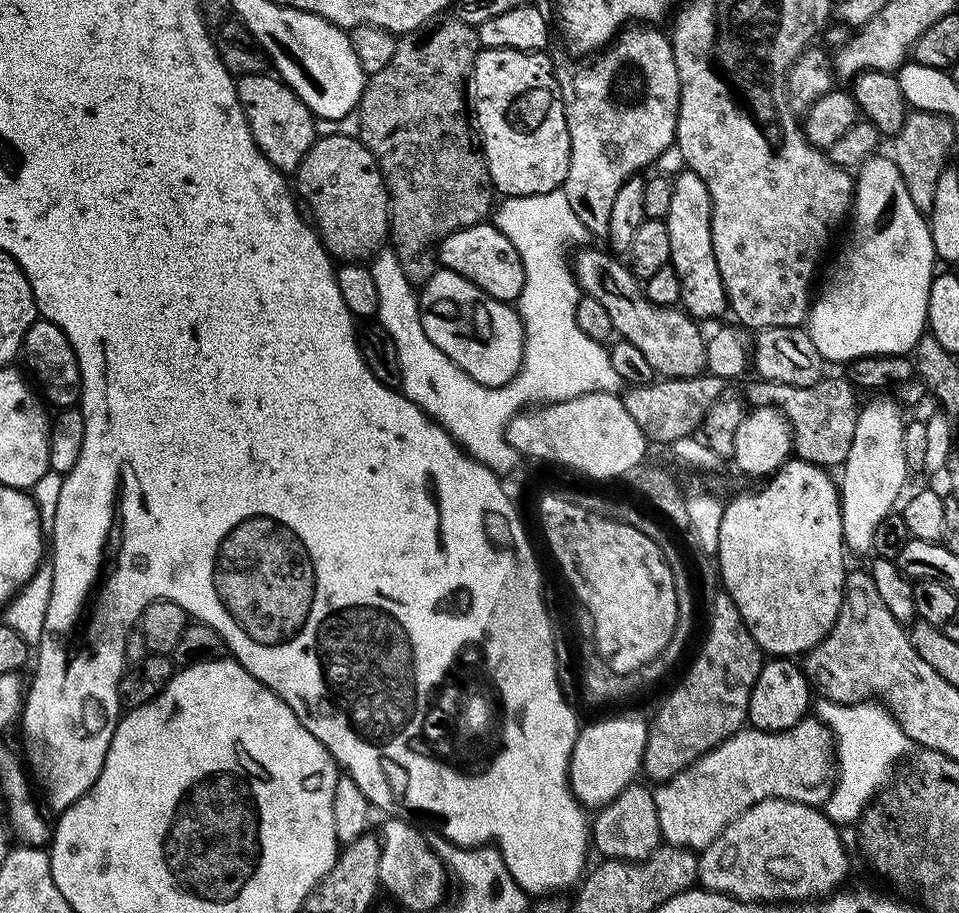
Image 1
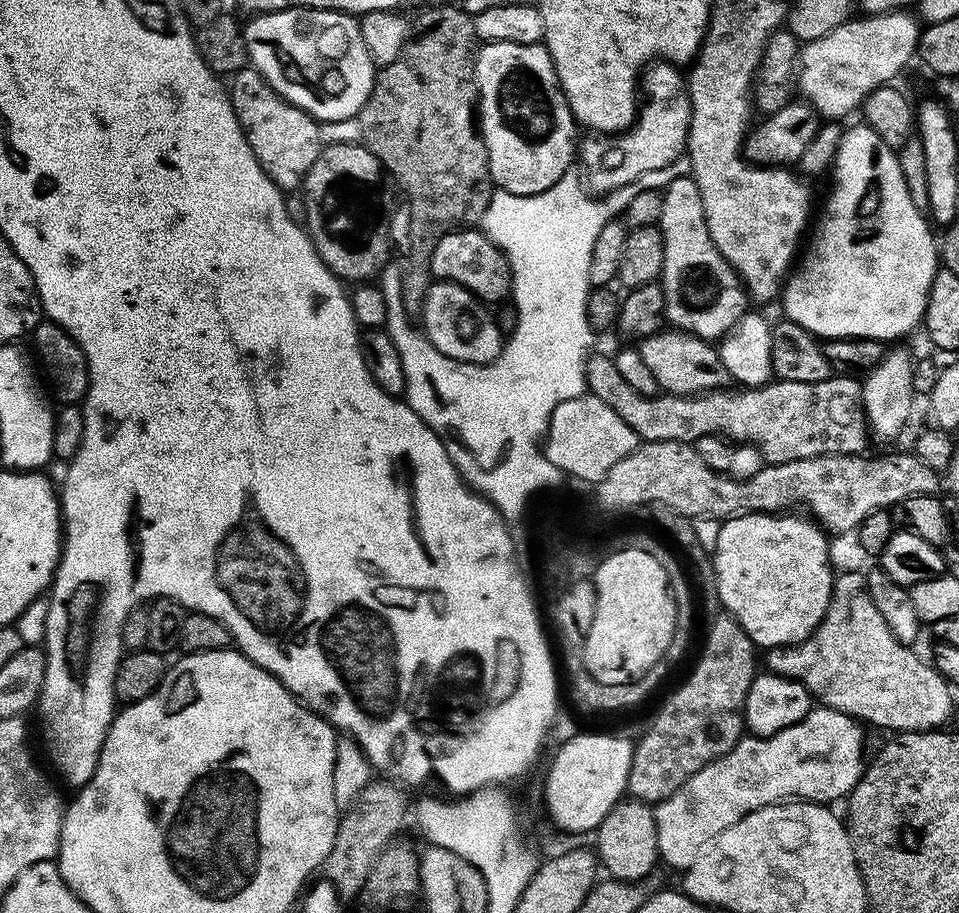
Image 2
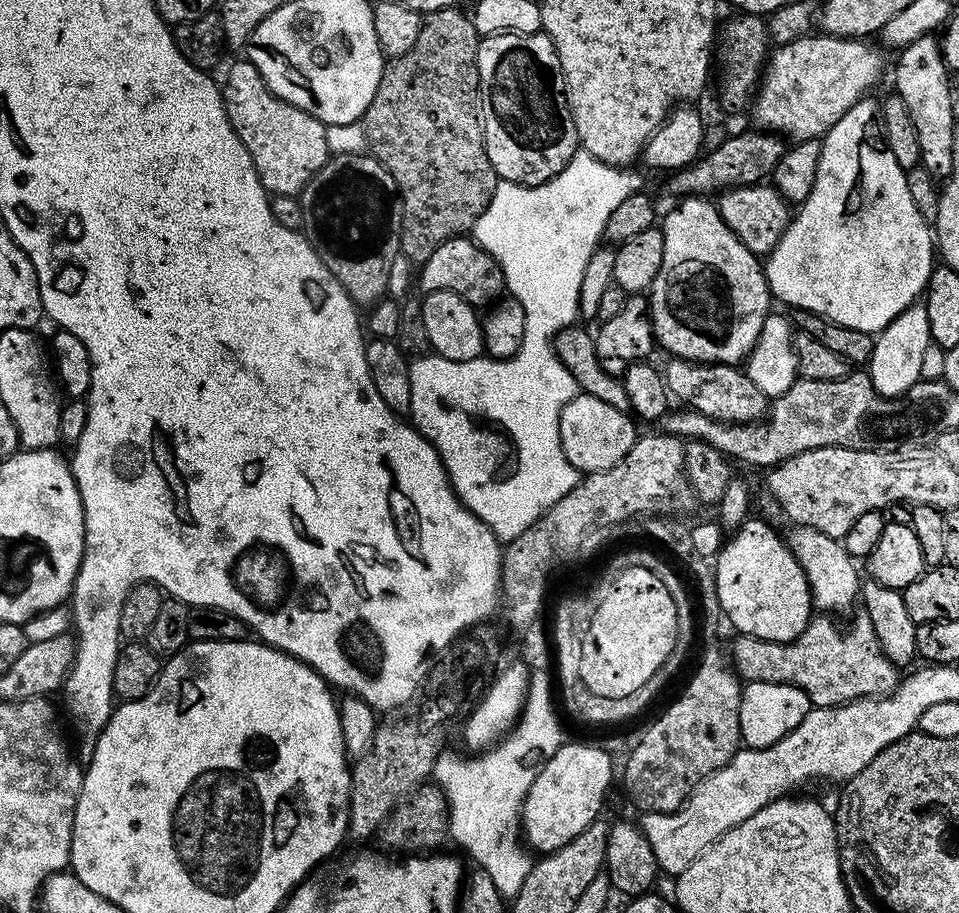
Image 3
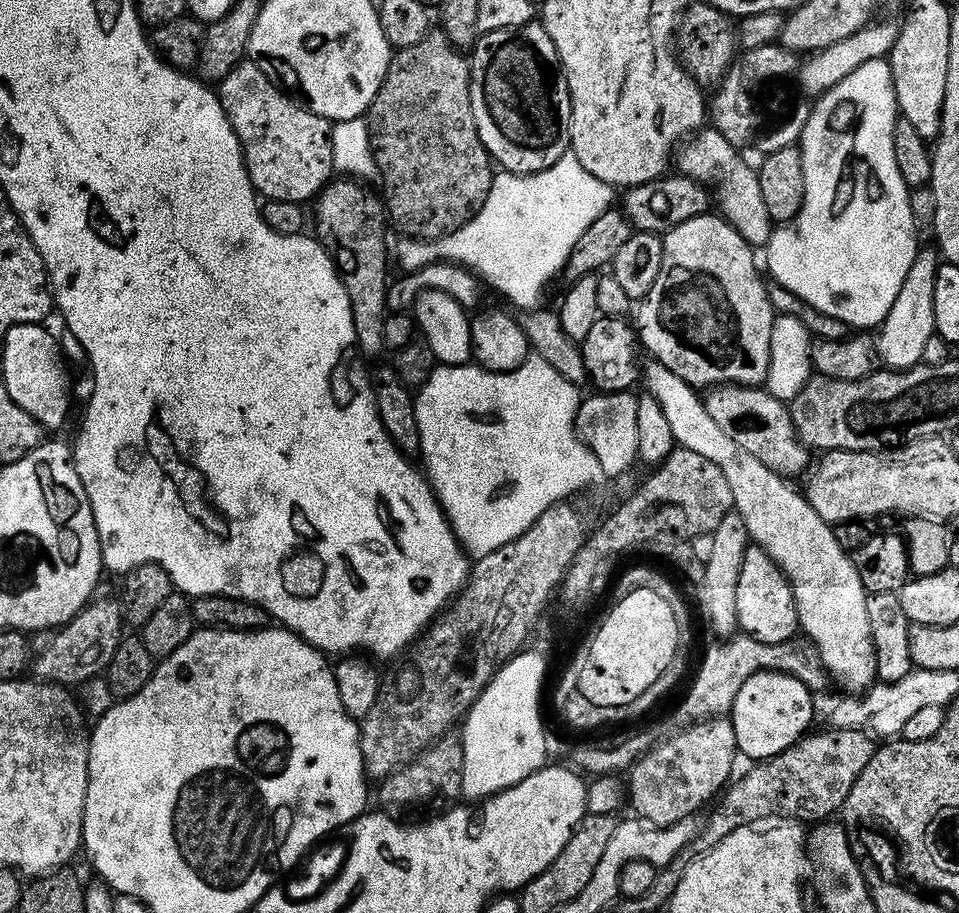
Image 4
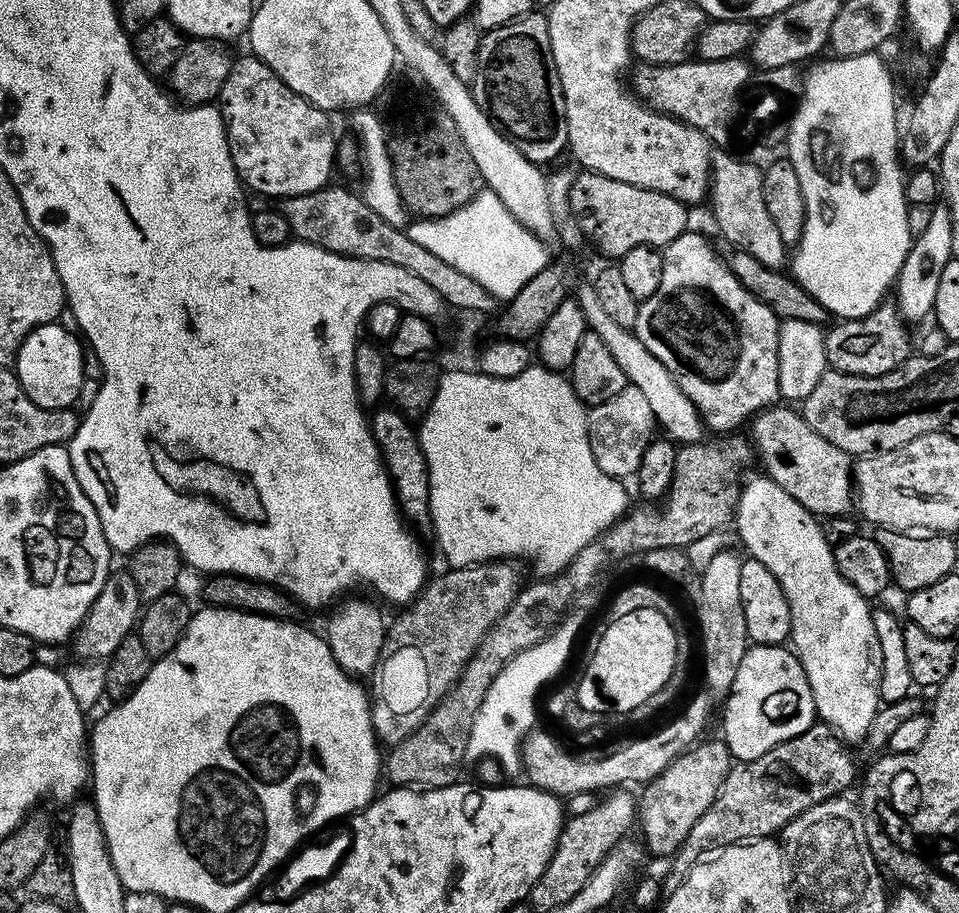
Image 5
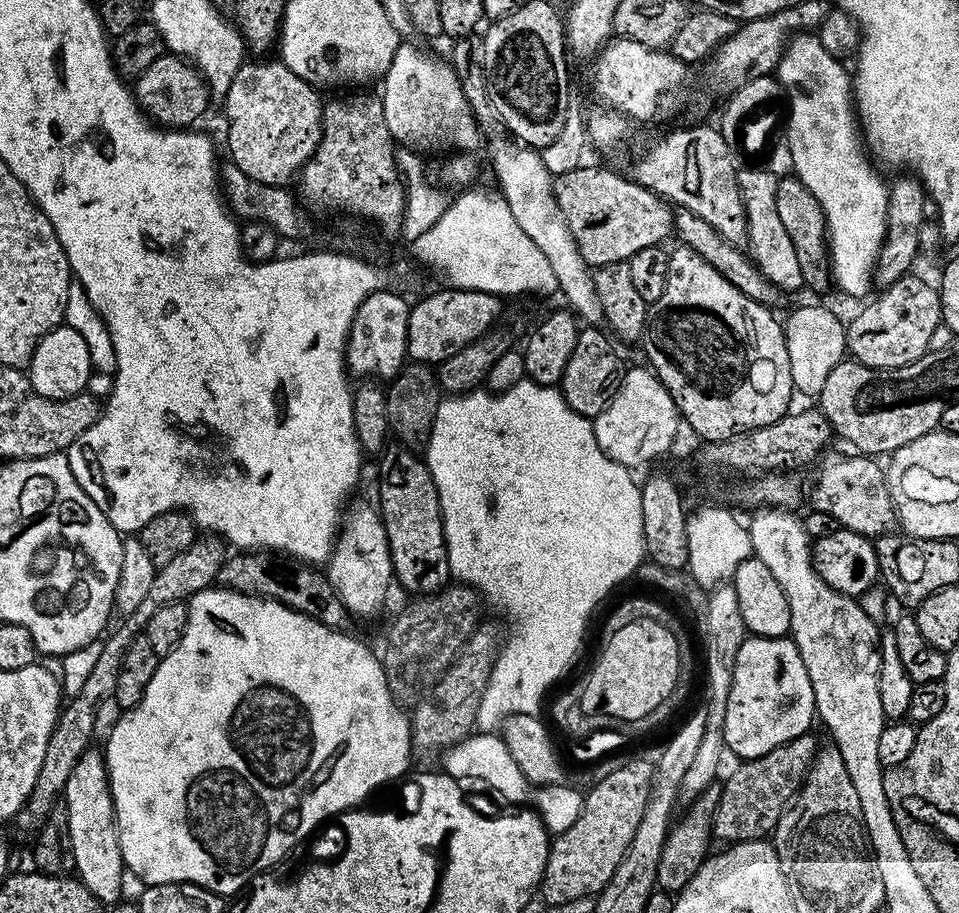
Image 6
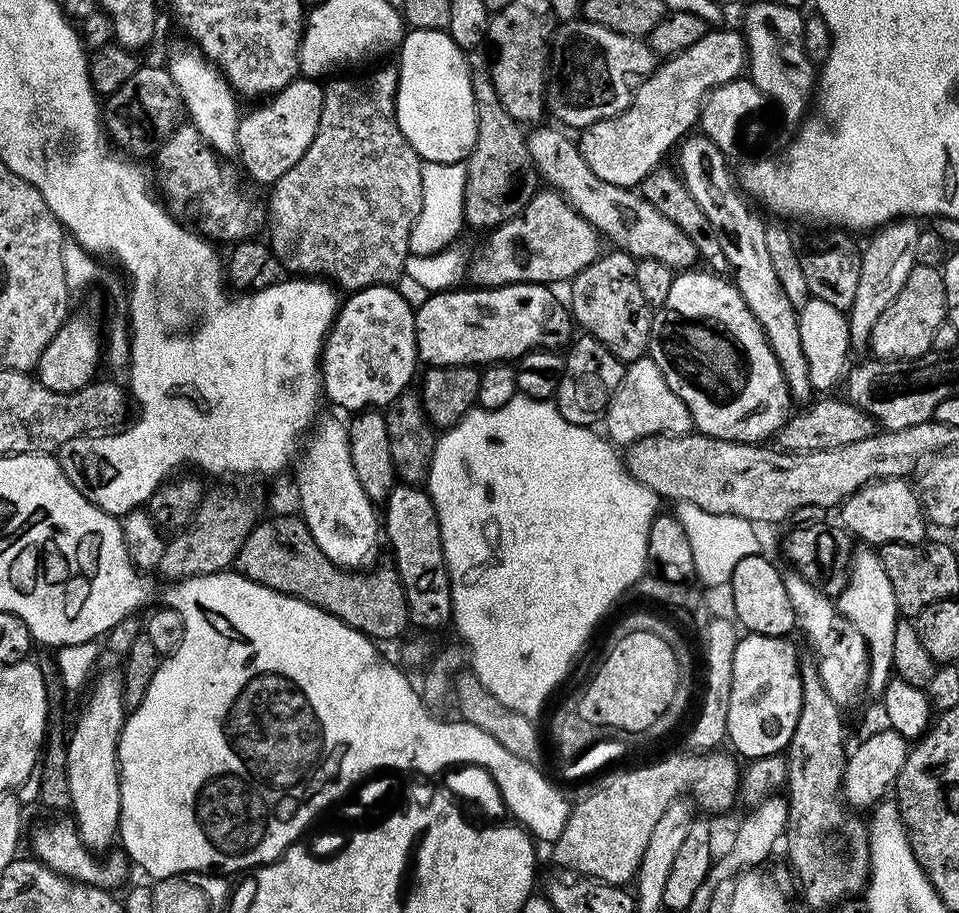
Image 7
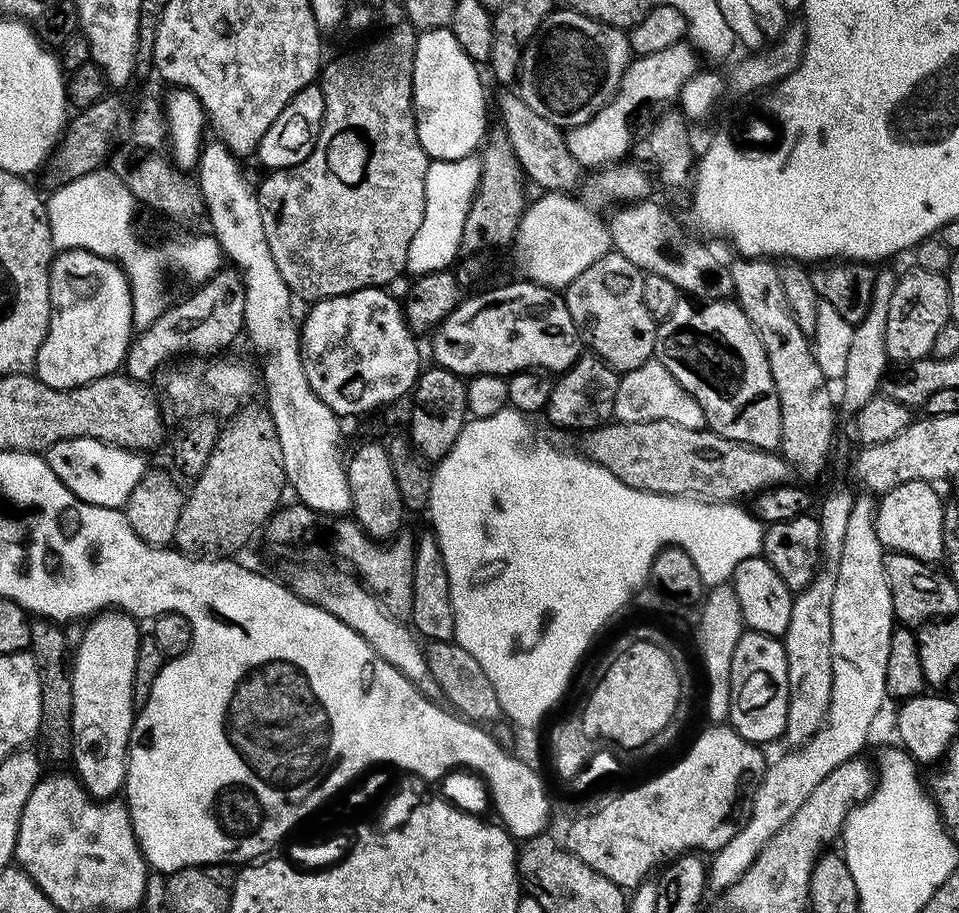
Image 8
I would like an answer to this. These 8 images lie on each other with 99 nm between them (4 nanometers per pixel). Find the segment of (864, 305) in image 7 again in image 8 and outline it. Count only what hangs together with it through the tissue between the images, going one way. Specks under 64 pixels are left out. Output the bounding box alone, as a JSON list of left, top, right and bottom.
[838,271,898,414]

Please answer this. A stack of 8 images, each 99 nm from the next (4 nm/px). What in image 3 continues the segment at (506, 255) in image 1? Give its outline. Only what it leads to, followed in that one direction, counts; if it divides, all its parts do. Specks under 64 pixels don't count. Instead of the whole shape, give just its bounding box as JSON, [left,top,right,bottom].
[418,235,506,310]

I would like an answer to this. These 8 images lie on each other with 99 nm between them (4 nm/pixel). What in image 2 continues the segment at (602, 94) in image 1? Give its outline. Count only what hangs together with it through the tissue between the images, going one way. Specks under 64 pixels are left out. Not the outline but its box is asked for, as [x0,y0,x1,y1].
[578,62,691,194]

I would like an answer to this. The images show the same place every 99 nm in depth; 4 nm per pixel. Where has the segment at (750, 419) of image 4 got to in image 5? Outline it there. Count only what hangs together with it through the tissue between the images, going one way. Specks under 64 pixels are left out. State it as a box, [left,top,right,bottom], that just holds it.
[750,406,854,518]

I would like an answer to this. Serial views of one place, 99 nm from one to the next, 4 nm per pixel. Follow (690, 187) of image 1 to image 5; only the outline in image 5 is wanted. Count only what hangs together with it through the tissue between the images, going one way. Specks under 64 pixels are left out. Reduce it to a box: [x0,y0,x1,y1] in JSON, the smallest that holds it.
[634,230,781,432]

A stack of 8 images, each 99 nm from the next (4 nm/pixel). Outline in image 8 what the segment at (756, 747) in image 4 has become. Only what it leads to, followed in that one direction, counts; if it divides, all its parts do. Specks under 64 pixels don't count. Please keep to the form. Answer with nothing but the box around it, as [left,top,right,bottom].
[730,630,788,746]

